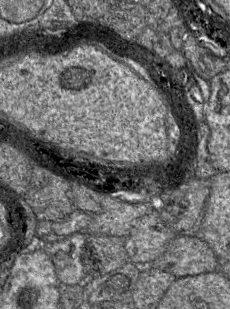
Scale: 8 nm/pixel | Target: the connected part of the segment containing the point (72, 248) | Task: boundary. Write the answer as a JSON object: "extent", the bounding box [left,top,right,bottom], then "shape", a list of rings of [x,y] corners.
{"extent":[40,232,87,287],"shape":[[[76,232],[58,241],[40,244],[49,255],[62,287],[85,281],[82,252],[87,236],[86,233]]]}

